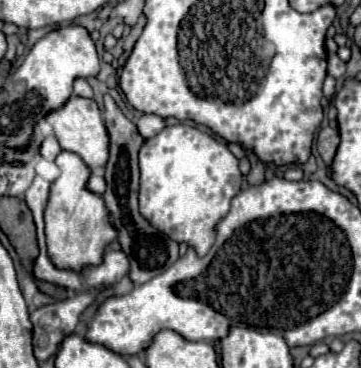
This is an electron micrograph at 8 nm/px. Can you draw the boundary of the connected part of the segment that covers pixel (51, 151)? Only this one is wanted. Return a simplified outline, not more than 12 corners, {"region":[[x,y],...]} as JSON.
{"region":[[47,137],[41,147],[41,155],[53,161],[61,153],[59,141]]}

